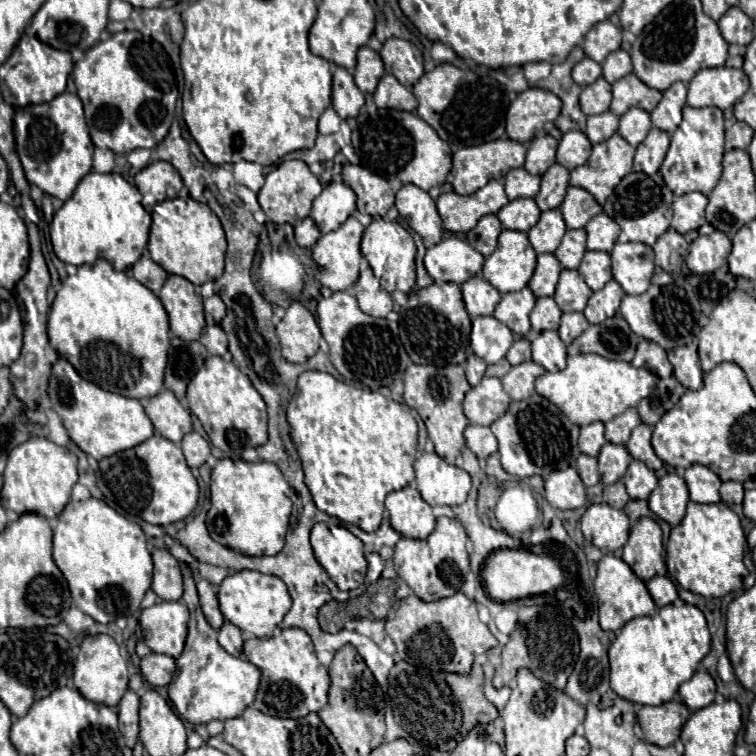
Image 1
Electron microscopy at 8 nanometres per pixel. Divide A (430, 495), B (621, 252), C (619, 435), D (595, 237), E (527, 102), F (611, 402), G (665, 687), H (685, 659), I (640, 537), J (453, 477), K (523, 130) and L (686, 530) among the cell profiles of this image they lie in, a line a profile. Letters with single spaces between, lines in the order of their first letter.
A J
B
C
D
E K
F
G H
I
L

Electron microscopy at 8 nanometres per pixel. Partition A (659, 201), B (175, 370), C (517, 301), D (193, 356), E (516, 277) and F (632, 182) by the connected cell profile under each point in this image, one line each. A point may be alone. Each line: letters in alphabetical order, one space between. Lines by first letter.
A F
B D
C
E

